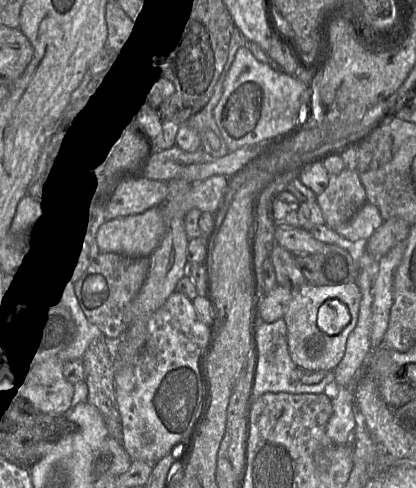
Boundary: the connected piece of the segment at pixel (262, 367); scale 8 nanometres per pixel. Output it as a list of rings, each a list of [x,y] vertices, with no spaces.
[[[283,318],[271,323],[260,322],[256,330],[256,340],[257,362],[252,387],[253,398],[258,398],[265,393],[324,394],[326,386],[335,383],[333,372],[327,372],[327,375],[318,384],[305,385],[298,381],[299,368],[289,354],[287,326]]]

